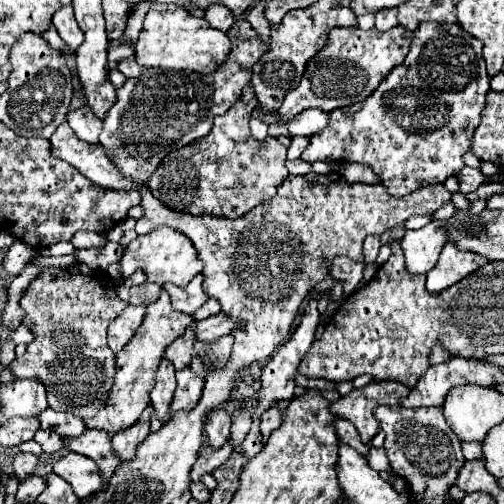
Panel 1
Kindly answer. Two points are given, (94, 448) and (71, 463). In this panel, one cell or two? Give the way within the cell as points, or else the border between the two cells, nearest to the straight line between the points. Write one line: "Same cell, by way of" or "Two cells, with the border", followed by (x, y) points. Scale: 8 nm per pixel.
Two cells, with the border (70, 452), (86, 455), (97, 463), (103, 482), (102, 490)

